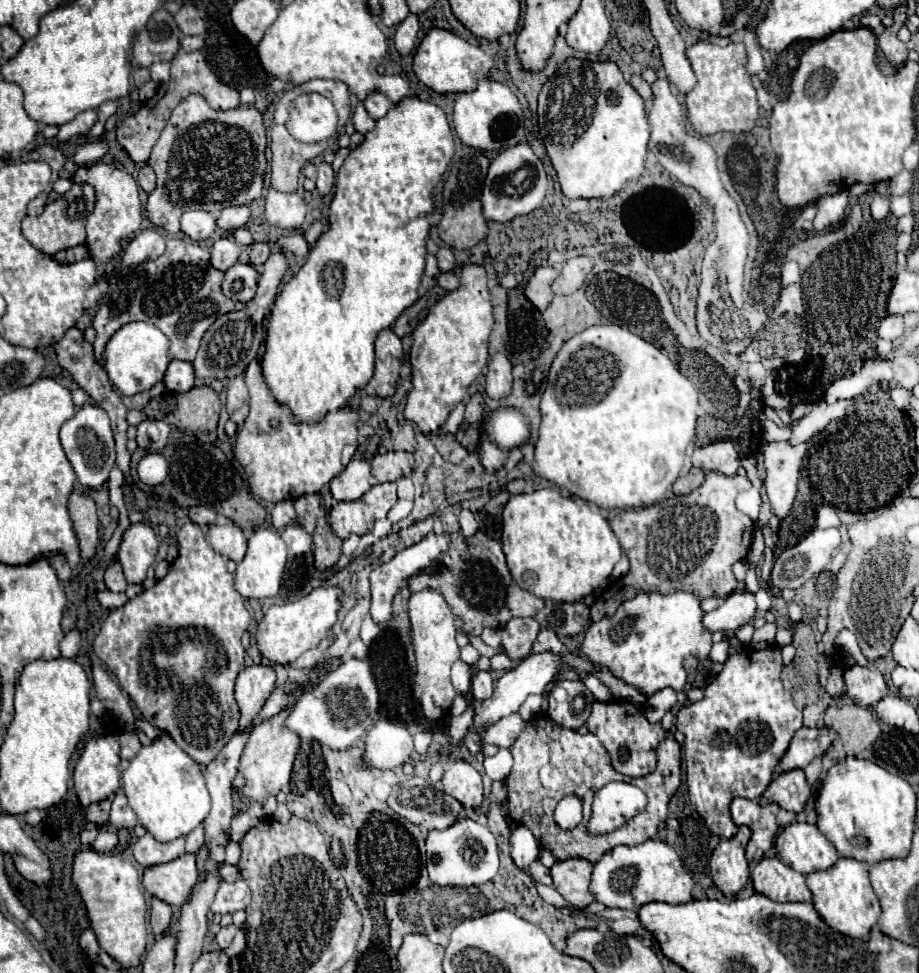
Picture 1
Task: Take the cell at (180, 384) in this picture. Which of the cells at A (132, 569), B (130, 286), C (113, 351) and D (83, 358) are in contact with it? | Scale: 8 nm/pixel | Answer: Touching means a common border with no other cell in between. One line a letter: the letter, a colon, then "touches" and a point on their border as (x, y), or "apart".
A: apart
B: touches (183, 359)
C: touches (166, 369)
D: apart

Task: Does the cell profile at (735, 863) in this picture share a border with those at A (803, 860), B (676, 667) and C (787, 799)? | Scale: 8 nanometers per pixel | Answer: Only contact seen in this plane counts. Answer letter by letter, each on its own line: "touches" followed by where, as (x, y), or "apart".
A: apart
B: apart
C: apart

